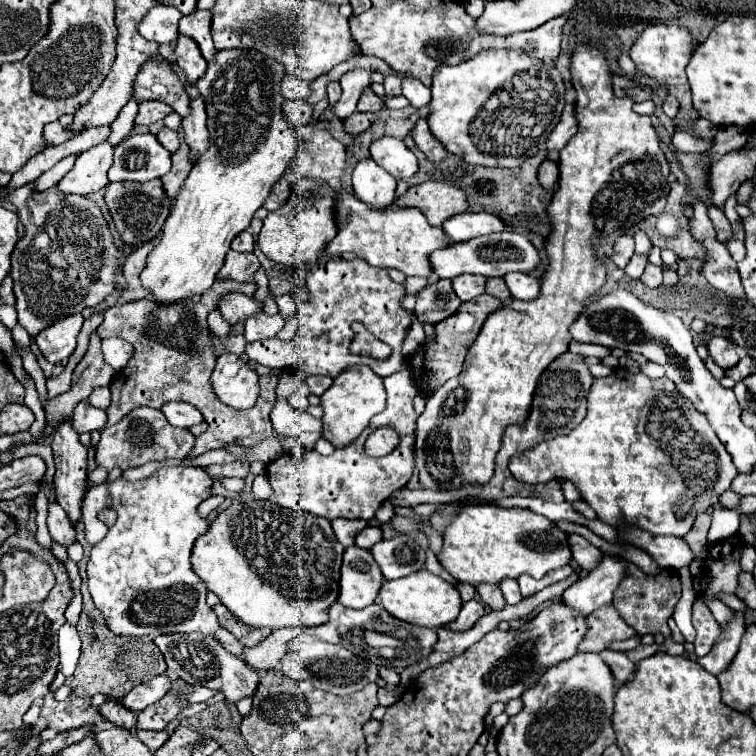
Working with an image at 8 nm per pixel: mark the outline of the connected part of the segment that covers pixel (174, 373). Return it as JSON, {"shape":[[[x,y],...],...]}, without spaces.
{"shape":[[[216,281],[214,287],[202,295],[200,303],[184,301],[184,303],[172,303],[172,307],[160,307],[154,299],[140,299],[130,303],[118,303],[104,311],[104,321],[96,329],[96,333],[104,337],[120,337],[134,345],[134,357],[130,359],[130,365],[122,369],[112,383],[112,403],[106,409],[108,423],[106,427],[115,425],[132,409],[148,405],[152,409],[160,409],[168,401],[184,401],[194,405],[206,419],[208,431],[202,433],[196,439],[196,445],[190,453],[190,457],[198,457],[210,449],[222,449],[226,443],[236,443],[244,447],[252,447],[262,443],[264,439],[276,437],[278,433],[272,427],[270,413],[276,405],[276,385],[278,377],[274,375],[260,376],[260,395],[252,409],[238,411],[232,409],[220,399],[216,399],[210,375],[216,365],[217,357],[213,349],[210,327],[206,321],[206,315],[216,307],[218,299],[224,293],[241,292],[252,297],[257,289],[255,283],[234,283],[234,281]]]}

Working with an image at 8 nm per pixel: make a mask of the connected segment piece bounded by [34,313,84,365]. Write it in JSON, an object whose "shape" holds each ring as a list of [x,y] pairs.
{"shape":[[[70,315],[66,319],[62,319],[60,323],[54,323],[52,327],[44,329],[42,333],[38,333],[34,337],[38,349],[42,351],[42,355],[50,361],[50,363],[62,363],[66,361],[72,351],[76,349],[76,337],[82,329],[84,317],[78,315]]]}

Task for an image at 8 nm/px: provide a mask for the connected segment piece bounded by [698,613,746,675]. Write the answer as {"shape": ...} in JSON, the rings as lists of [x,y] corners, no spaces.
{"shape":[[[736,613],[736,619],[732,623],[726,623],[722,625],[722,635],[720,635],[720,641],[712,647],[712,651],[706,655],[706,657],[700,657],[698,663],[712,675],[720,675],[722,671],[728,669],[728,665],[732,663],[732,659],[736,657],[736,651],[738,651],[738,645],[740,645],[740,639],[746,631],[744,627],[744,615],[742,613]]]}

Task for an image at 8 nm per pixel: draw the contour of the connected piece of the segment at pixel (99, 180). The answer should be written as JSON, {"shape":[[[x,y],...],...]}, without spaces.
{"shape":[[[104,141],[88,151],[84,151],[72,171],[58,183],[58,189],[64,193],[90,195],[102,189],[108,183],[108,167],[112,167],[114,145]]]}

